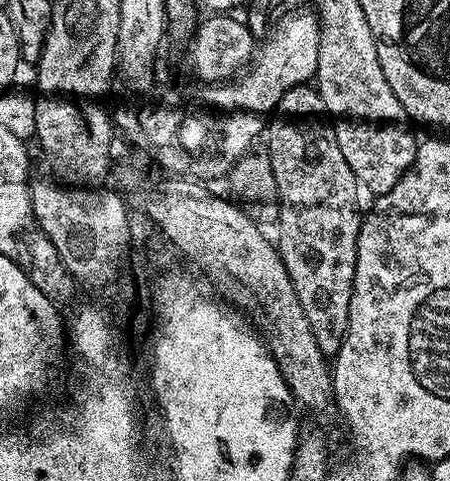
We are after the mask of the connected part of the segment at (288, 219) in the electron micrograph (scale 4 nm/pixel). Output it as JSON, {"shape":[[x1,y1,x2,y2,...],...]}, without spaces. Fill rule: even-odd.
{"shape":[[298,84,279,99,277,115,265,128,266,140,265,155,271,164,275,196,279,200,279,257,285,262,285,270,293,282,293,290,297,290,301,310,305,310,305,318,309,318,309,330,313,330,313,338,317,338,317,346,321,346,324,356,333,358,341,350,343,339,347,336,349,302,355,277,361,223,361,185,349,162,345,162,345,154,341,154,335,129,325,119,319,90,314,86]]}

